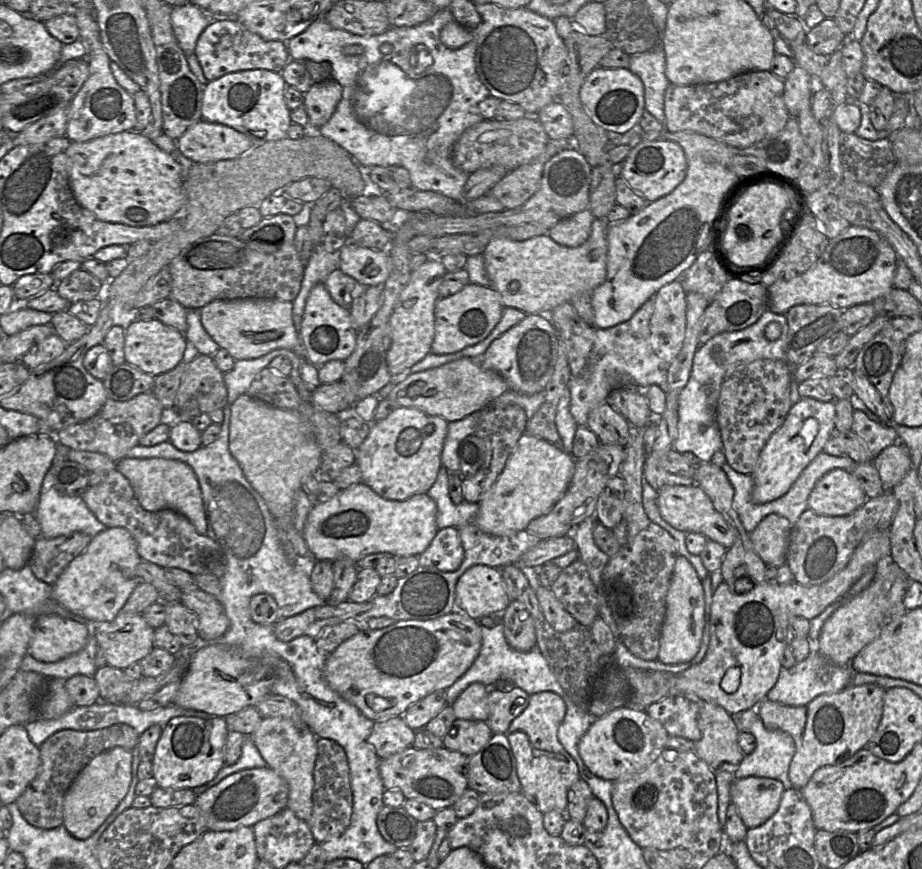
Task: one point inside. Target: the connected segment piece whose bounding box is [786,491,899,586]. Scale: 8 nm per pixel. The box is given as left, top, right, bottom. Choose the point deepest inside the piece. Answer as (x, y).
(820, 546)

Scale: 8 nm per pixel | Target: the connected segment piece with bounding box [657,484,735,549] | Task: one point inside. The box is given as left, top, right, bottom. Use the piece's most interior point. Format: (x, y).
(688, 508)

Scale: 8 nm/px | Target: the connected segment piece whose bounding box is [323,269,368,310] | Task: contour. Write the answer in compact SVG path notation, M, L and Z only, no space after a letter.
M339 269L333 270L323 284L332 299L347 310L350 310L353 302L359 298L368 287Z

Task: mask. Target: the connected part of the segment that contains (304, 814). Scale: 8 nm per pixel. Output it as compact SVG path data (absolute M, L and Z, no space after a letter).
M264 717L258 728L250 735L267 766L288 784L287 808L301 820L308 822L313 809L314 767L317 758L318 737L303 721L293 723L282 717Z

